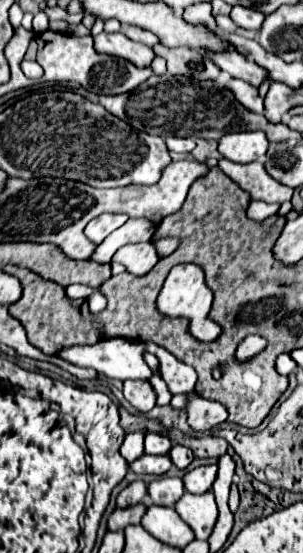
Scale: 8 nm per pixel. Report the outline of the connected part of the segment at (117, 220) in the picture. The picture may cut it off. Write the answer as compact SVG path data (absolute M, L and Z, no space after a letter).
M100 214L94 220L90 220L84 228L84 236L96 244L104 242L116 228L120 228L128 216L124 214Z

